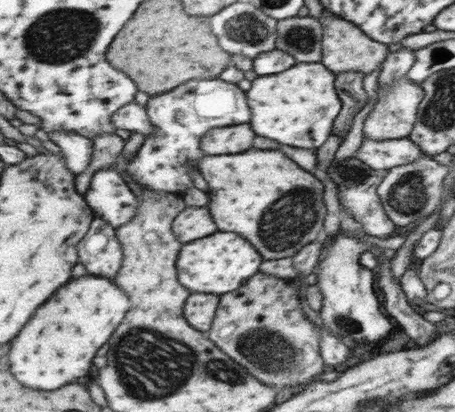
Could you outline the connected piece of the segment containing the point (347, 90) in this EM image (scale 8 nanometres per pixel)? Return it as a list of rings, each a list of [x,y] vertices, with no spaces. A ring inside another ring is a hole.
[[[360,71],[338,73],[340,82],[336,82],[336,86],[340,86],[340,98],[344,98],[344,114],[336,120],[336,134],[347,133],[352,128],[354,116],[368,104],[368,94],[362,86],[364,75]]]

